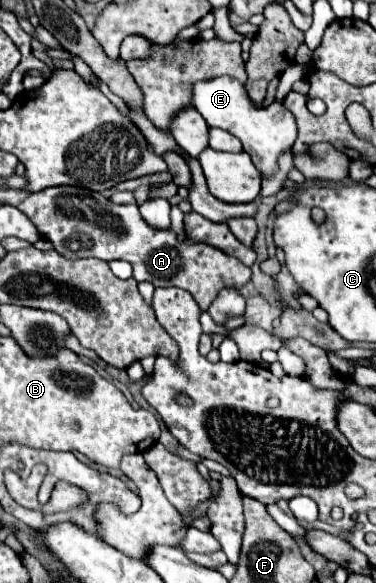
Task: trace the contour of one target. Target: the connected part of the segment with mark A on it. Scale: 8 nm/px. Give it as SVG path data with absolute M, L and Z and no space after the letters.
M61 185L61 187L49 187L39 193L33 193L27 197L23 203L17 205L19 211L23 211L37 227L43 239L51 241L55 251L69 257L99 257L103 261L113 261L113 259L123 259L133 265L133 277L137 281L151 281L155 287L181 287L193 295L201 311L207 311L209 305L215 301L221 289L225 287L235 287L241 289L249 279L251 279L251 269L239 263L235 257L225 255L223 251L203 245L203 243L191 243L191 241L177 241L175 233L171 229L167 231L155 231L147 227L143 217L139 215L137 205L113 205L107 197L95 191L87 191L83 187L73 187L73 185Z

